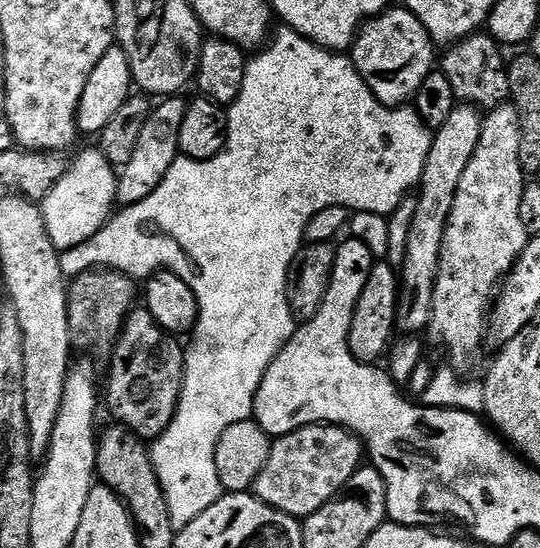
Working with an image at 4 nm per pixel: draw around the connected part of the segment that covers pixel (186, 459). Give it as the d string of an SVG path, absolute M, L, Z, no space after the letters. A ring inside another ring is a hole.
M283 26L274 33L273 39L262 50L254 53L247 61L245 70L245 82L241 82L241 94L229 108L229 123L227 126L227 144L221 154L217 154L211 160L191 160L185 155L179 154L172 164L172 168L164 174L164 180L153 194L149 194L144 201L124 207L116 211L103 225L102 230L93 238L89 238L81 246L71 248L68 252L60 252L59 261L64 277L74 278L82 272L95 269L122 272L124 276L143 282L155 275L160 270L166 270L177 274L193 290L193 294L199 303L199 323L190 333L191 345L185 348L183 362L183 389L179 405L175 411L173 422L161 434L159 439L150 445L151 461L157 470L157 478L165 490L165 498L169 502L169 514L175 529L189 526L193 518L205 514L209 506L213 506L224 495L221 482L217 478L217 442L233 422L245 422L252 419L255 414L255 395L261 386L261 378L265 378L265 370L277 358L277 354L291 340L297 321L291 312L287 301L287 279L291 273L291 263L299 257L299 251L305 247L305 237L309 222L321 210L329 210L329 206L341 206L352 213L372 212L390 217L397 210L402 200L408 199L407 192L416 187L423 179L425 162L429 158L431 149L432 129L419 117L419 113L411 106L392 106L382 104L369 90L369 86L361 78L361 74L355 68L355 62L350 55L340 54L307 40L291 28Z

